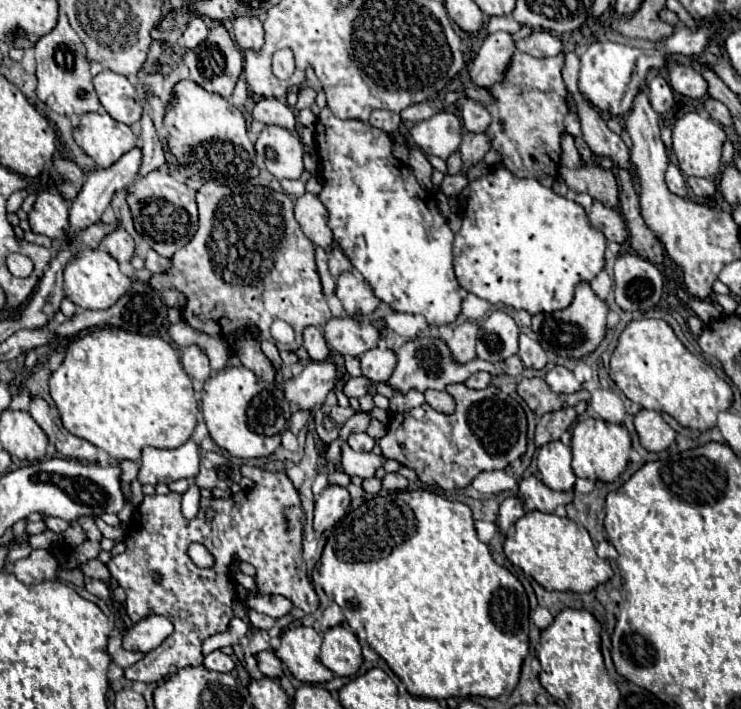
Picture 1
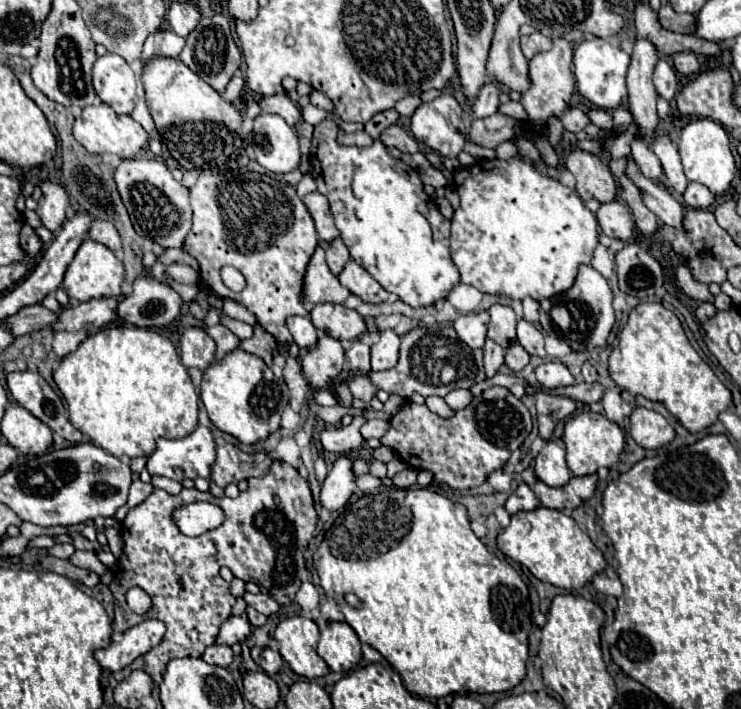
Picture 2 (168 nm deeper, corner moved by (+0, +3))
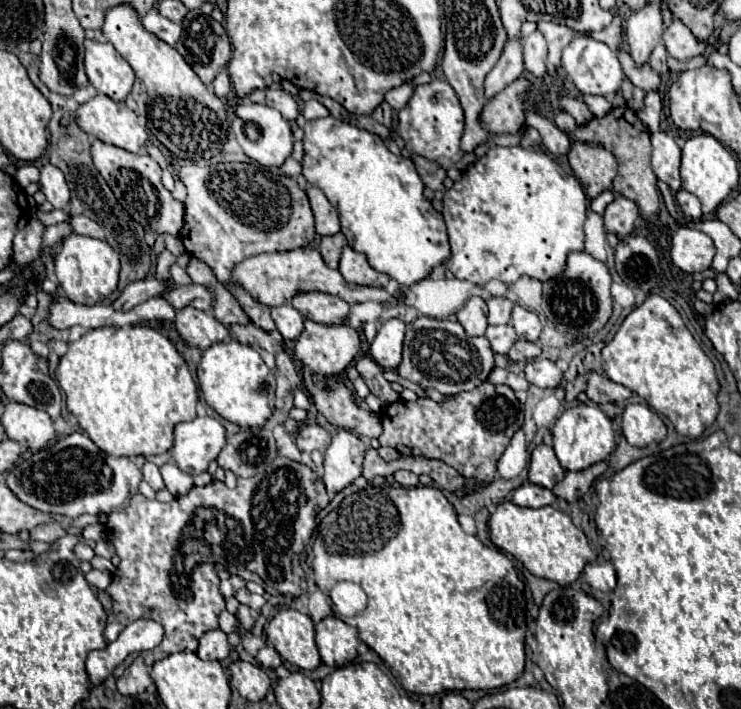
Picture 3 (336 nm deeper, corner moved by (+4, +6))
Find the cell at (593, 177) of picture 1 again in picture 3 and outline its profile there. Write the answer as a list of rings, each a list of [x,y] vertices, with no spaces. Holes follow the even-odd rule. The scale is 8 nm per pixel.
[[[574,141],[568,151],[568,161],[590,199],[610,189],[616,177],[616,157],[602,149],[602,145]]]

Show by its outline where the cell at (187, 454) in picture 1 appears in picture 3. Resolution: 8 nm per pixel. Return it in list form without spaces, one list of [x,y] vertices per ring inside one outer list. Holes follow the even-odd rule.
[[[196,417],[174,429],[174,461],[188,475],[200,475],[226,443],[226,429],[214,417]]]

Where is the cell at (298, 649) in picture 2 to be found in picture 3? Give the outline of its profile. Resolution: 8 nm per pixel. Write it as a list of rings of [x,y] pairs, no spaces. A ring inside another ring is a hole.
[[[284,609],[274,615],[266,627],[266,637],[282,659],[308,671],[320,665],[320,653],[314,643],[314,623],[296,609]]]

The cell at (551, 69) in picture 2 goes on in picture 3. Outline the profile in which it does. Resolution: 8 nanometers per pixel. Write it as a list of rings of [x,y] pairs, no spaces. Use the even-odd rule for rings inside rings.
[[[538,21],[538,29],[544,35],[544,39],[548,41],[548,71],[556,73],[556,69],[560,67],[562,49],[572,41],[574,31],[566,25],[546,23],[546,21]]]

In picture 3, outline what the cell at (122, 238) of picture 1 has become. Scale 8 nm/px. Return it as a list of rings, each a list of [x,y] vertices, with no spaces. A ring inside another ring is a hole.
[[[74,215],[74,217],[70,219],[70,223],[72,223],[72,229],[74,229],[74,233],[78,233],[78,235],[88,235],[88,237],[104,239],[102,227],[100,227],[96,221],[88,219],[86,215]]]

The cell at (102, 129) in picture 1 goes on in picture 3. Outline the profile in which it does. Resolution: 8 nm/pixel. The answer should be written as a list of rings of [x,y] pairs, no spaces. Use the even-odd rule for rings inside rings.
[[[96,95],[94,99],[90,99],[88,103],[80,105],[78,111],[76,111],[76,121],[78,121],[78,127],[86,133],[90,133],[92,137],[104,141],[104,143],[110,143],[110,145],[116,145],[116,147],[122,147],[126,151],[132,151],[132,153],[138,153],[146,139],[148,139],[148,133],[146,129],[138,123],[138,117],[132,109],[128,109],[126,103],[122,101],[112,101],[108,95]]]

